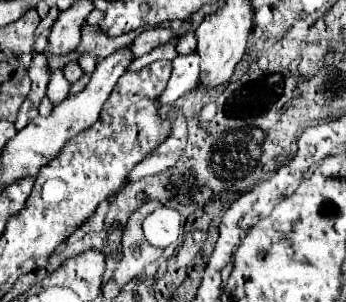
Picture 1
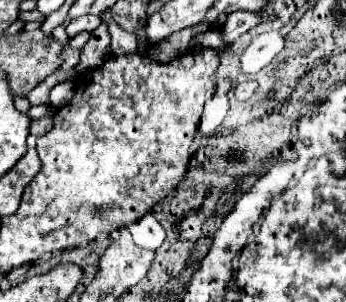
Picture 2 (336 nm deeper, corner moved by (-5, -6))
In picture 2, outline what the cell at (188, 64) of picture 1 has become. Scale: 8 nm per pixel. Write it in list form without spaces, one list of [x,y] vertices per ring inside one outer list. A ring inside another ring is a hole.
[[[245,10],[231,12],[231,16],[227,18],[227,22],[223,26],[225,42],[231,44],[235,38],[239,38],[241,34],[245,34],[253,26],[257,26],[259,22],[261,22],[261,14],[259,12],[245,12]]]

